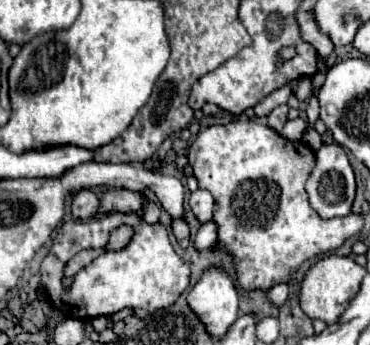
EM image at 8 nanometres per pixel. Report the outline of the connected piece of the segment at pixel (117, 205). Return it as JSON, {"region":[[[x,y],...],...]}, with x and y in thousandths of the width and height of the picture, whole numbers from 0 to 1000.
{"region":[[[289,551],[273,568],[268,614],[262,620],[295,620],[295,614],[370,614],[386,620],[386,562],[354,557],[354,551]]]}

